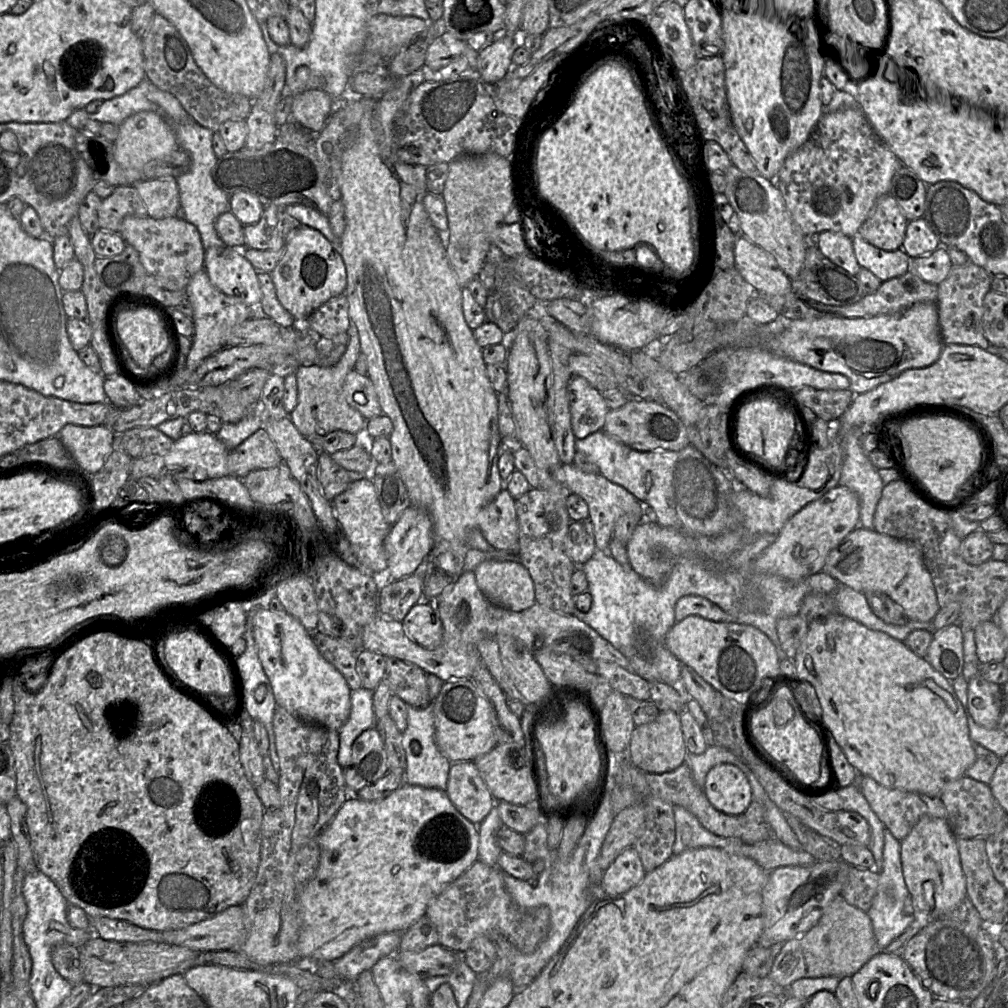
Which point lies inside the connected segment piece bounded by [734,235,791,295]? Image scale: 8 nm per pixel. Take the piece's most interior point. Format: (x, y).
(757, 267)

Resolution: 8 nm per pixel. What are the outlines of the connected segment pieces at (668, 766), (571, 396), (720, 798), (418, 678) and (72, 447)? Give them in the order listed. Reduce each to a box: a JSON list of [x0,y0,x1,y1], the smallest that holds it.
[[628,711,688,774],[567,376,609,439],[704,764,752,816],[385,657,431,708],[57,424,115,475]]

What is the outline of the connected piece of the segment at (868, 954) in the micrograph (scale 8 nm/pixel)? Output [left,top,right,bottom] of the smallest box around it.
[768,895,883,989]

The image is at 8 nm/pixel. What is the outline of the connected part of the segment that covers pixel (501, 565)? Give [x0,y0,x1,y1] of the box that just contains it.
[474,560,536,612]

